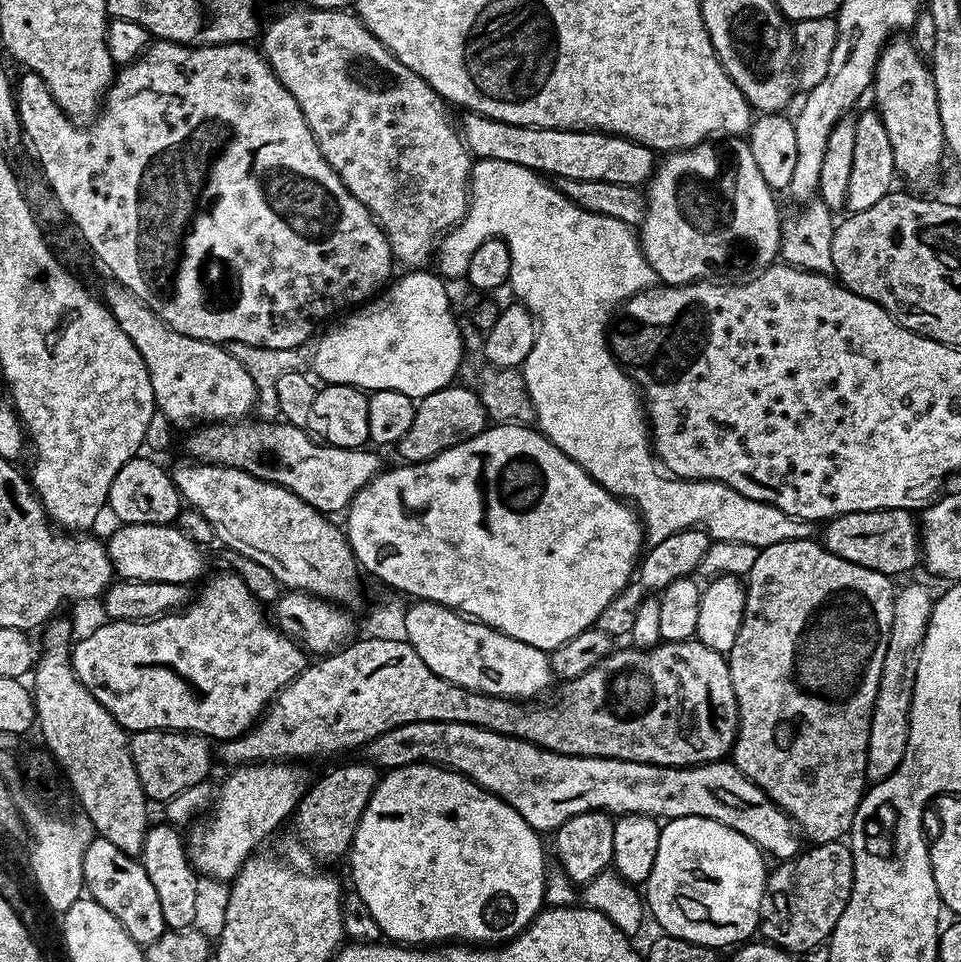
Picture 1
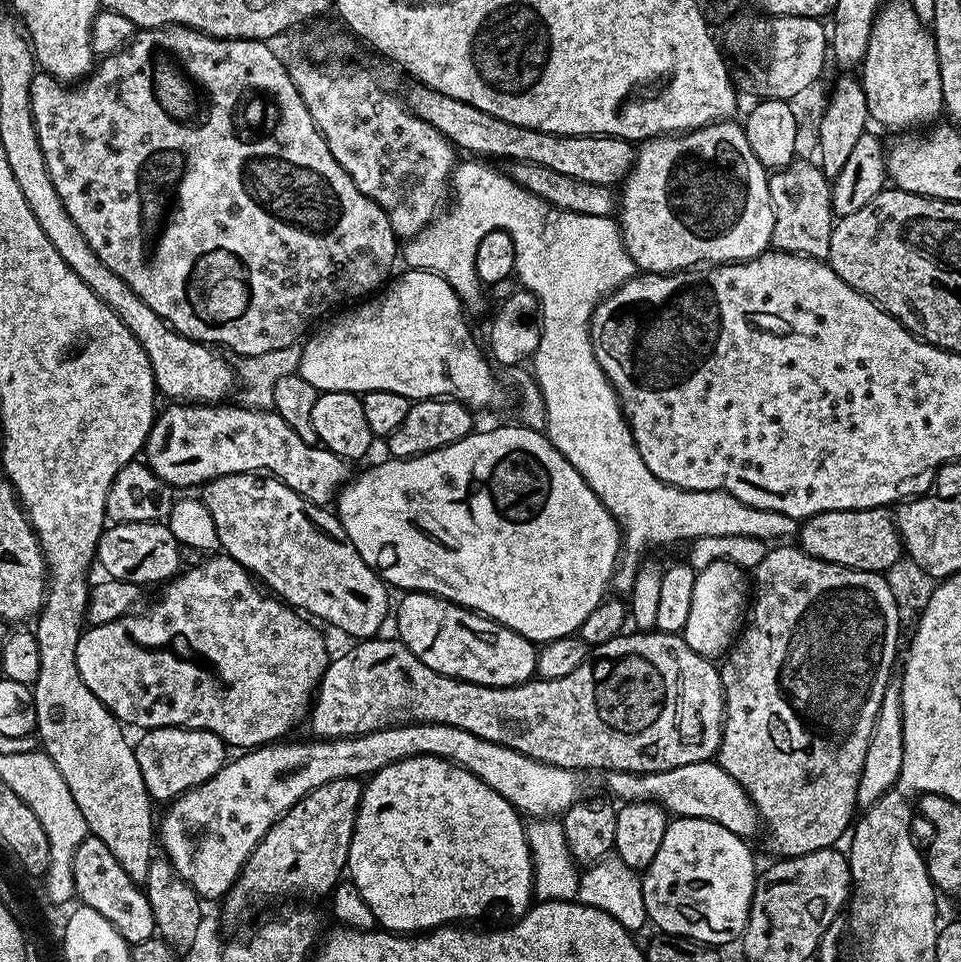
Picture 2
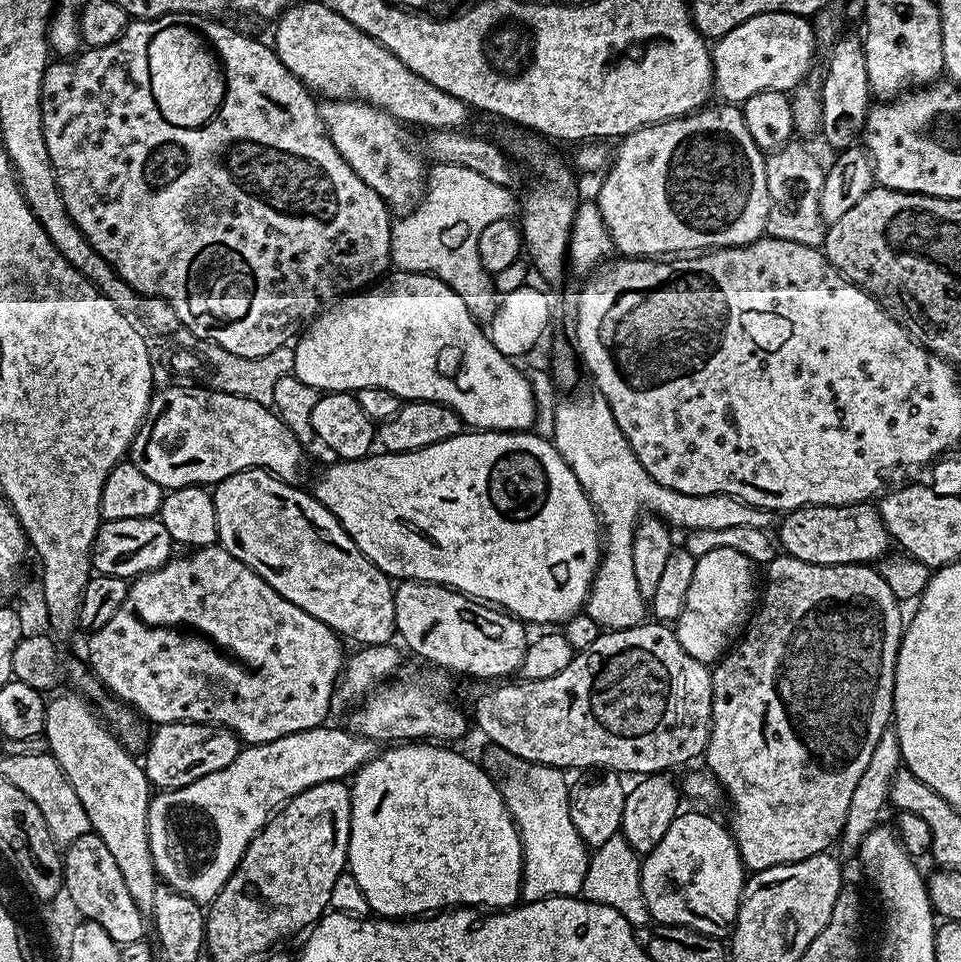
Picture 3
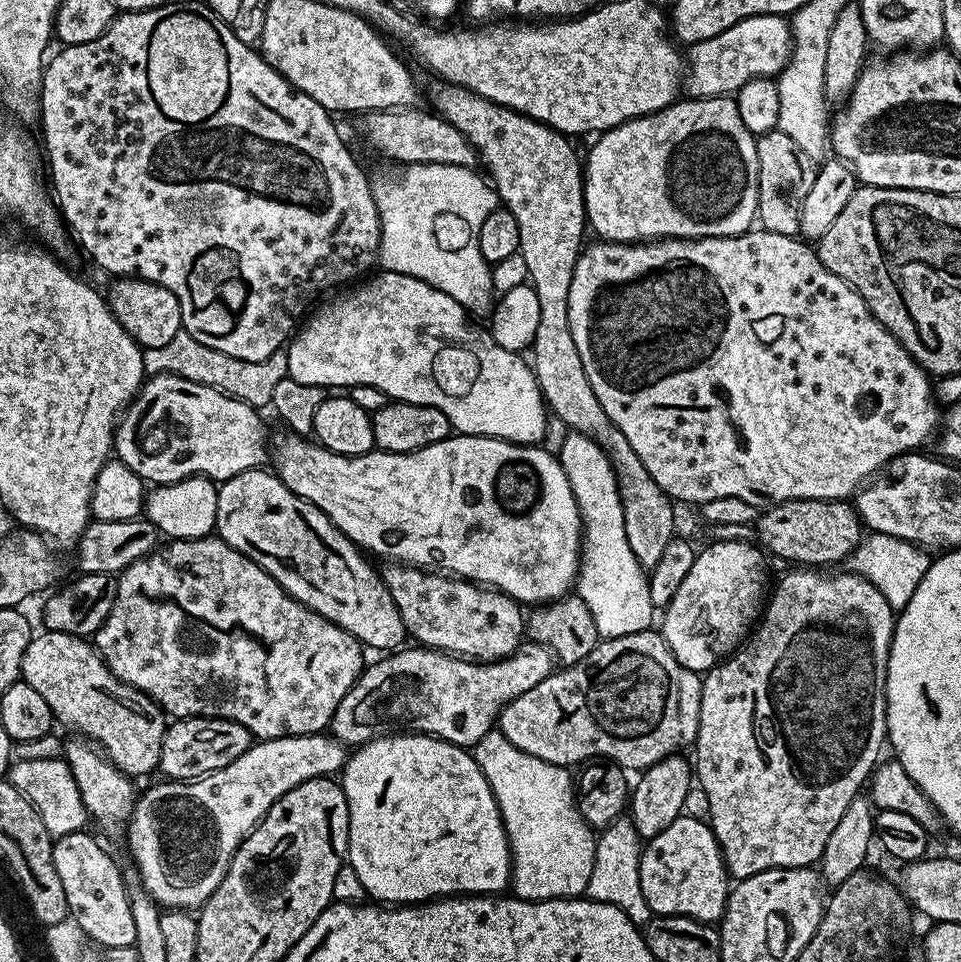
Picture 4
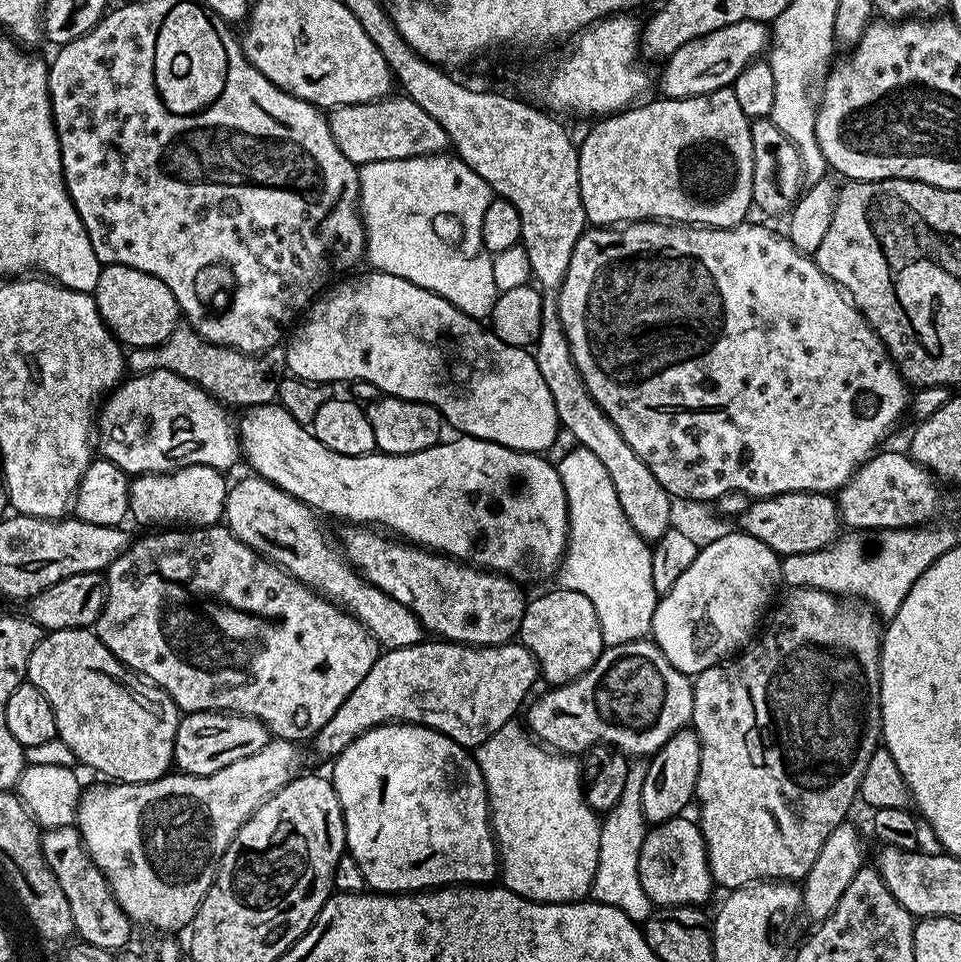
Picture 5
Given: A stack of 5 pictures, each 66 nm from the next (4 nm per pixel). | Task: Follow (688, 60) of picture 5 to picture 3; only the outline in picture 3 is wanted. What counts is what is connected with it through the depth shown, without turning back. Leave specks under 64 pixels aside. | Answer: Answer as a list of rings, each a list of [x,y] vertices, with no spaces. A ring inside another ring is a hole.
[[[767,12],[734,26],[734,30],[711,45],[710,51],[715,95],[721,101],[743,106],[754,94],[788,94],[801,87],[804,75],[812,68],[818,45],[809,17],[793,12]]]

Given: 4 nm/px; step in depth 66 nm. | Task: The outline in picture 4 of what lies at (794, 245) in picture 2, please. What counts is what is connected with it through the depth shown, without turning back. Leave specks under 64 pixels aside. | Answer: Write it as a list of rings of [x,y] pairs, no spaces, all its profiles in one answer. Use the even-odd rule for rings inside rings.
[[[773,130],[756,137],[758,150],[758,224],[763,231],[796,236],[800,231],[802,204],[814,186],[817,165],[790,134]]]

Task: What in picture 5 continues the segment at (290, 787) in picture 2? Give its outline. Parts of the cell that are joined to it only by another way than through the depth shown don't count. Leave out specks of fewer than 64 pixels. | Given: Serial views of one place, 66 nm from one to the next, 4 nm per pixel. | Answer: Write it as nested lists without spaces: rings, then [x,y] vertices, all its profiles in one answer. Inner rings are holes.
[[[272,738],[258,750],[258,754],[238,758],[238,762],[230,762],[230,766],[222,766],[222,770],[209,776],[169,774],[141,784],[100,782],[104,784],[85,787],[81,791],[80,803],[76,805],[75,827],[80,829],[85,848],[98,870],[102,870],[118,906],[122,906],[129,920],[137,925],[149,924],[152,928],[187,929],[191,925],[234,834],[238,834],[240,827],[264,800],[296,779],[301,771],[300,752],[296,748],[299,747],[291,740]]]

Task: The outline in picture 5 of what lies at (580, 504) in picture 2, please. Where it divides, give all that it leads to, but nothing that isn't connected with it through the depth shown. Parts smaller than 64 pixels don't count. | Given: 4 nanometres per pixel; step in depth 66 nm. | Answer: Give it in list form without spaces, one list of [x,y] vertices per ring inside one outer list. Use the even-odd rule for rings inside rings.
[[[278,402],[271,404],[253,404],[243,409],[238,420],[238,435],[240,437],[240,450],[243,459],[248,459],[248,464],[255,475],[263,480],[269,480],[274,486],[278,486],[286,494],[298,498],[303,504],[325,517],[337,516],[340,520],[348,520],[352,526],[379,526],[397,537],[403,538],[407,543],[429,549],[437,554],[451,556],[453,560],[463,560],[481,570],[498,572],[510,580],[525,582],[524,580],[544,580],[548,575],[555,573],[560,567],[564,557],[564,551],[568,544],[568,506],[566,490],[563,489],[562,478],[559,477],[557,465],[551,459],[535,452],[519,452],[510,450],[501,444],[495,444],[489,440],[476,440],[467,434],[461,435],[461,440],[445,439],[439,444],[430,446],[426,450],[418,450],[418,454],[406,454],[405,456],[391,456],[379,450],[361,456],[347,456],[338,454],[338,450],[330,450],[330,446],[322,446],[311,427],[294,422],[288,411]]]

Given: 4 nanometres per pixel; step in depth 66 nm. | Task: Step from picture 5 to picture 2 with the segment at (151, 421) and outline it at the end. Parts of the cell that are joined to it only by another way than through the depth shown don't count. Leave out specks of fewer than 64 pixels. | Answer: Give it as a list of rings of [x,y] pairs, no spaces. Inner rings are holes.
[[[172,402],[168,409],[161,411],[156,419],[152,421],[152,429],[142,449],[143,463],[147,464],[158,478],[172,485],[173,489],[192,488],[203,486],[209,480],[219,476],[229,476],[239,472],[255,472],[267,474],[280,480],[290,490],[302,494],[310,502],[321,506],[328,506],[335,501],[339,491],[350,479],[349,461],[334,454],[329,448],[319,443],[307,444],[298,438],[298,434],[290,426],[286,426],[284,419],[274,410],[261,410],[239,406],[231,408],[231,403],[221,402],[219,404],[185,404],[183,402]]]

